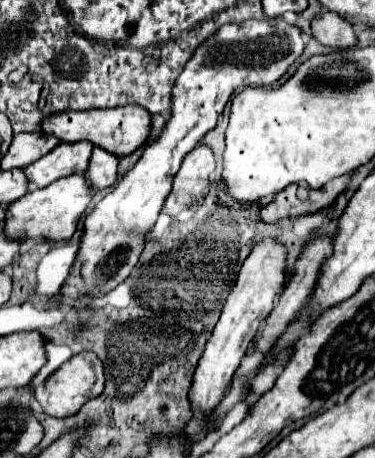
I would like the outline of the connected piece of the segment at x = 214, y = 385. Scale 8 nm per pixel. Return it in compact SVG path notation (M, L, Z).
M270 238L262 240L252 250L252 254L246 258L246 262L238 274L236 286L232 288L232 292L222 308L222 316L198 362L196 376L194 376L194 382L190 388L190 402L192 402L194 410L204 408L208 412L214 412L214 408L220 404L226 386L230 384L236 368L240 366L242 356L246 354L250 342L256 336L256 330L266 320L266 316L272 312L276 296L284 288L282 286L284 258L286 258L286 250L280 246L280 242L270 240Z

